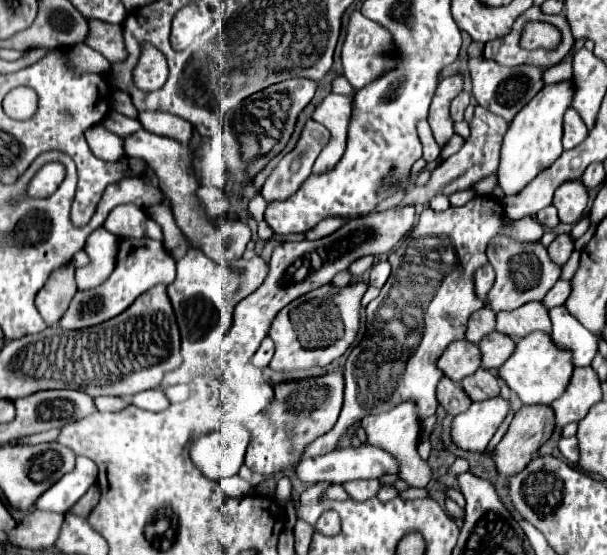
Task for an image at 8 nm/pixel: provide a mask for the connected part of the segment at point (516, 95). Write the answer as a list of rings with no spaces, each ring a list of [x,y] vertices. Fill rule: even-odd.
[[[483,56],[469,58],[469,74],[471,74],[471,80],[473,80],[473,98],[483,108],[487,108],[493,114],[511,122],[515,118],[515,114],[531,98],[535,98],[537,92],[545,86],[545,82],[543,82],[543,72],[545,70],[547,70],[545,66],[513,66],[513,68],[499,66],[499,62],[487,60]]]

